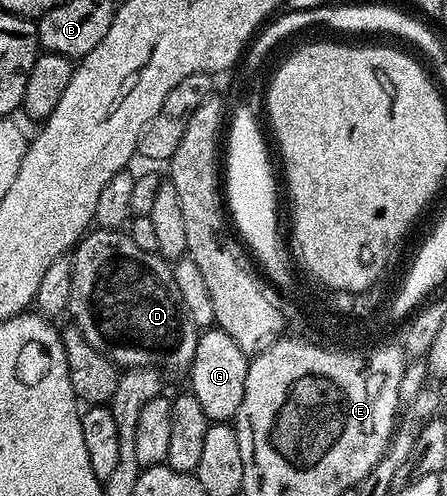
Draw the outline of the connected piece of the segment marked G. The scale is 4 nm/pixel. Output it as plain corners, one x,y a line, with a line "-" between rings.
219,327
204,329
198,335
195,346
195,358
189,364
187,377
191,394
199,398
199,406
203,406
203,414
211,422
229,422
236,417
239,406
243,406
243,390
247,386
247,370
250,357
239,350
235,338

